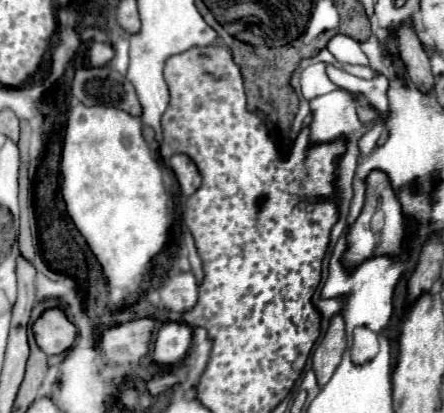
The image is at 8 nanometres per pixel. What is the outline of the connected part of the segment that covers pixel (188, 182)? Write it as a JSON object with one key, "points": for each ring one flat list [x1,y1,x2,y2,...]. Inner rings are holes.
{"points":[[183,153,173,155,169,161,169,167,175,171,183,195,193,195,199,189,201,175,199,175,195,163,187,155,183,155]]}

